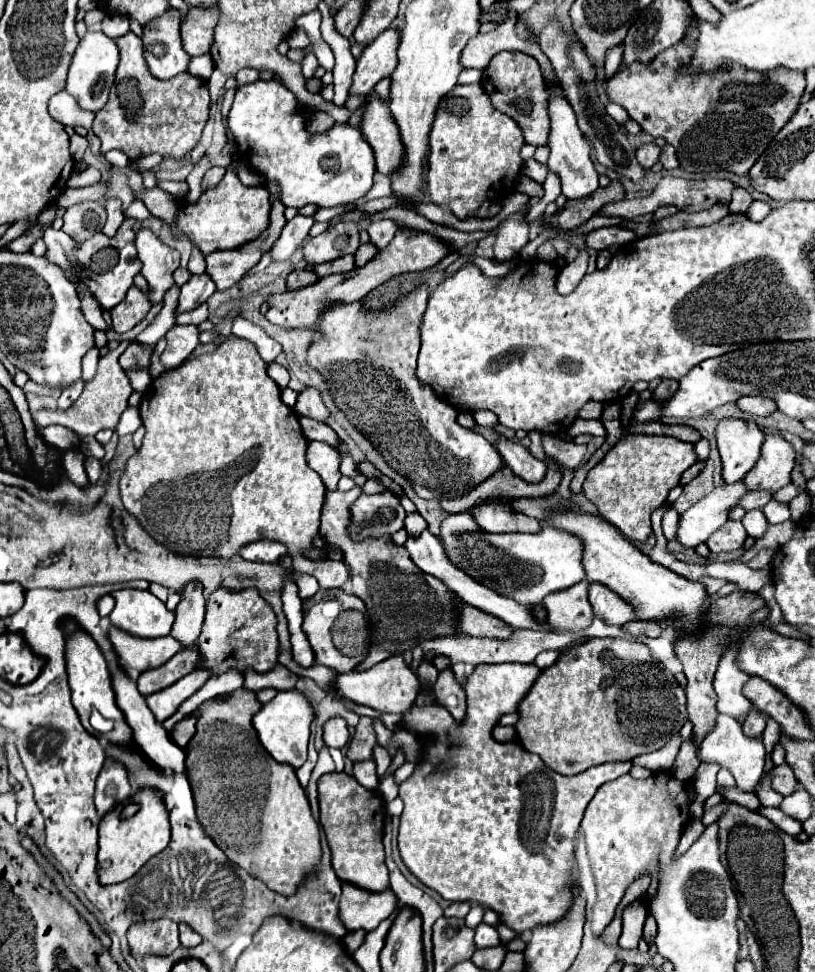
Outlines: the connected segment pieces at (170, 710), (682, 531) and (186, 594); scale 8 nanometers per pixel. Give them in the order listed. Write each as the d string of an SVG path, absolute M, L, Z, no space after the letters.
M195 669L193 673L179 679L177 683L173 683L157 693L147 695L147 705L153 711L157 723L163 723L167 717L171 717L179 709L179 705L207 681L207 677L209 677L209 673Z
M743 481L717 487L711 495L695 503L679 517L677 541L683 547L697 547L699 543L705 543L707 537L725 523L729 511L737 507L739 497L747 491L749 489L743 485Z
M191 583L191 587L185 587L185 591L181 593L181 603L177 605L175 623L169 635L177 639L181 647L193 647L197 643L203 617L205 617L203 589Z

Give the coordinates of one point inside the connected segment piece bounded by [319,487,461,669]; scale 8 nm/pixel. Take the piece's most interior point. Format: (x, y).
(406, 606)

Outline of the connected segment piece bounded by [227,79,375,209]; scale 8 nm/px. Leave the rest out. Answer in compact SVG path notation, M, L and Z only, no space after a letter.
M255 81L237 87L227 119L235 133L237 155L281 187L285 207L339 207L361 199L373 185L375 157L359 127L335 125L327 133L309 135L299 123L295 95L279 81Z

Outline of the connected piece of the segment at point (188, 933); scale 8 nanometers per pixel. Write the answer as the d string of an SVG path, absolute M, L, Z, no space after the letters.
M185 923L179 925L179 939L181 939L181 945L183 945L183 947L197 947L197 945L203 941L191 927L187 929Z

